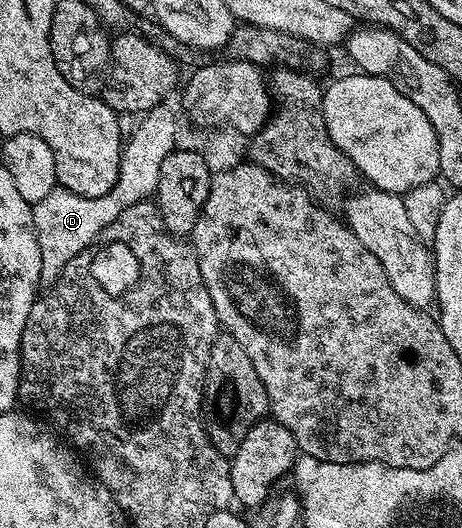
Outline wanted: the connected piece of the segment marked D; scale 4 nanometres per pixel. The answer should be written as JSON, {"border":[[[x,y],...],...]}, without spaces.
{"border":[[[165,102],[154,106],[137,119],[140,121],[137,122],[132,137],[129,140],[127,137],[120,154],[120,173],[116,179],[116,185],[109,192],[98,198],[82,198],[70,190],[57,186],[54,190],[50,190],[50,194],[46,194],[46,198],[42,198],[42,202],[32,205],[34,226],[38,234],[38,250],[42,250],[42,274],[40,278],[45,285],[51,286],[56,283],[56,279],[60,277],[66,262],[70,262],[70,258],[82,254],[82,250],[92,248],[99,241],[101,232],[107,230],[110,222],[114,222],[118,218],[118,214],[122,214],[122,210],[147,201],[155,193],[158,186],[158,174],[162,174],[162,162],[166,162],[166,158],[178,144],[175,136],[176,116],[172,113],[170,105],[171,103]]]}

